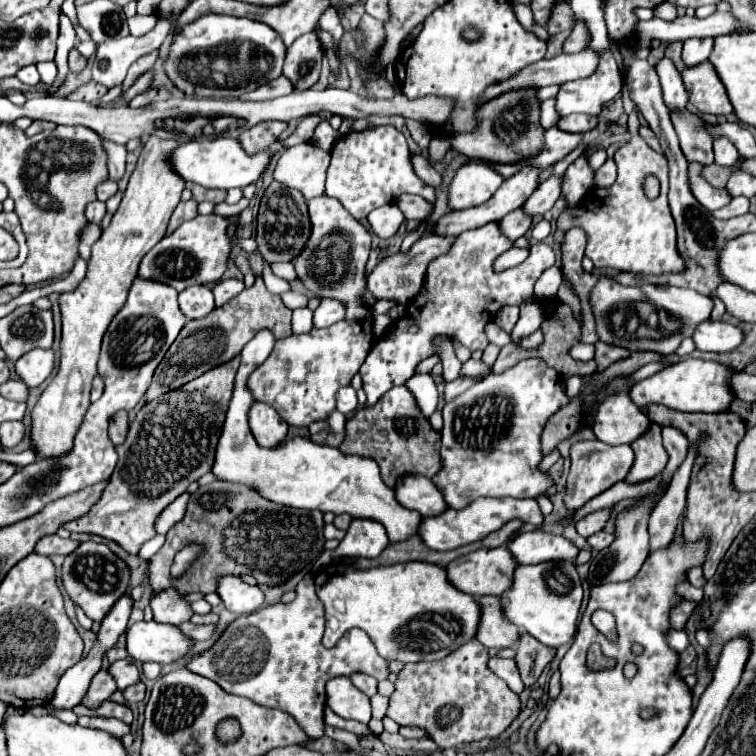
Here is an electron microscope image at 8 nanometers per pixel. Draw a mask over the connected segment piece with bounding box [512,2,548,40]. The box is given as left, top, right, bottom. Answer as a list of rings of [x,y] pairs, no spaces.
[[[512,2],[512,8],[514,8],[514,12],[516,12],[518,22],[520,22],[526,30],[534,32],[534,34],[536,34],[538,38],[542,38],[542,40],[548,40],[548,32],[546,32],[546,28],[540,28],[538,24],[534,24],[534,20],[532,20],[532,14],[530,14],[530,8],[528,8],[528,6],[522,6],[520,2]]]

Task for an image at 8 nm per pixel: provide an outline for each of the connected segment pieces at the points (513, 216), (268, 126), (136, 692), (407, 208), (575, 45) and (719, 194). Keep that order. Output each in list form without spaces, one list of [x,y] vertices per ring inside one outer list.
[[[516,208],[510,214],[506,214],[506,218],[502,218],[498,224],[502,234],[506,234],[510,240],[516,240],[532,228],[532,218],[522,208]]]
[[[260,122],[258,126],[252,126],[250,130],[242,132],[238,136],[240,146],[244,148],[246,154],[258,154],[262,150],[266,150],[272,142],[276,142],[276,138],[286,130],[284,122]]]
[[[142,682],[138,686],[130,686],[130,688],[122,690],[126,702],[140,702],[140,700],[144,700],[144,692],[146,692],[146,688],[144,688]]]
[[[402,194],[402,196],[398,196],[396,204],[398,204],[398,208],[402,210],[402,214],[406,218],[414,218],[414,220],[424,220],[432,212],[432,206],[424,198],[418,198],[414,194]]]
[[[576,22],[574,30],[570,32],[570,36],[564,40],[562,52],[566,52],[566,54],[574,54],[574,52],[584,50],[584,46],[586,46],[586,32],[582,32],[582,22]]]
[[[694,162],[690,164],[690,188],[692,188],[692,194],[696,196],[696,200],[710,212],[726,206],[730,202],[730,196],[726,194],[726,190],[716,190],[712,188],[702,176],[700,176],[700,170],[702,166],[694,166]]]

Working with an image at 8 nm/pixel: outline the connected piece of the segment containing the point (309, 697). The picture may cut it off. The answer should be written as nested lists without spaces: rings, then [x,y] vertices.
[[[306,572],[304,578],[296,586],[296,598],[290,604],[274,604],[264,606],[252,614],[238,616],[234,622],[228,624],[228,628],[220,634],[218,642],[208,648],[206,652],[194,654],[186,668],[194,674],[200,674],[204,678],[214,680],[224,692],[246,696],[262,706],[268,708],[280,708],[288,714],[292,714],[304,732],[310,738],[322,738],[324,736],[324,704],[326,704],[326,682],[336,676],[352,676],[354,672],[364,672],[368,676],[374,676],[376,680],[388,678],[388,662],[378,656],[374,650],[374,644],[362,630],[354,628],[346,632],[344,638],[334,648],[322,646],[322,634],[325,631],[326,620],[324,617],[324,604],[318,600],[314,592],[314,578],[312,572]]]

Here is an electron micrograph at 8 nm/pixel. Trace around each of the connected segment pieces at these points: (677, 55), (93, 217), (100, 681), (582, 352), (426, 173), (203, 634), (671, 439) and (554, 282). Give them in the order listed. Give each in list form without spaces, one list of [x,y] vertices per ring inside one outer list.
[[[672,42],[672,44],[668,44],[668,46],[666,46],[664,56],[666,56],[666,58],[670,58],[670,60],[676,64],[678,72],[682,72],[682,70],[686,68],[686,66],[684,66],[684,62],[682,62],[682,42]]]
[[[100,200],[90,202],[90,204],[86,206],[86,212],[84,212],[86,220],[88,220],[88,222],[94,222],[94,224],[100,224],[102,218],[104,218],[104,214],[106,214],[106,204],[100,202]]]
[[[100,670],[100,672],[94,676],[94,682],[92,682],[92,686],[90,686],[90,694],[86,694],[86,698],[82,700],[82,704],[88,706],[88,708],[98,708],[98,706],[100,706],[104,700],[108,700],[116,690],[118,690],[118,686],[116,686],[116,680],[112,678],[112,674]]]
[[[580,343],[570,349],[570,355],[575,360],[590,361],[594,359],[595,348],[594,345]]]
[[[410,154],[410,160],[412,160],[414,172],[416,172],[426,184],[430,184],[430,186],[434,186],[434,188],[440,186],[442,178],[440,178],[440,174],[430,166],[430,162],[428,162],[426,156],[422,156],[422,154]]]
[[[184,622],[184,624],[180,624],[178,628],[182,630],[184,636],[188,636],[188,638],[194,640],[194,642],[198,642],[198,640],[208,640],[208,638],[212,636],[212,632],[214,632],[214,626],[196,626],[196,624],[192,624],[192,622]]]
[[[664,426],[662,428],[662,438],[664,438],[664,448],[670,456],[662,476],[664,476],[664,482],[668,482],[674,474],[674,470],[682,464],[682,458],[686,458],[686,450],[688,450],[688,438],[682,430],[674,428],[674,426]]]
[[[552,266],[548,270],[542,272],[542,276],[538,278],[538,298],[552,298],[556,296],[558,288],[562,284],[562,274],[558,266]]]

